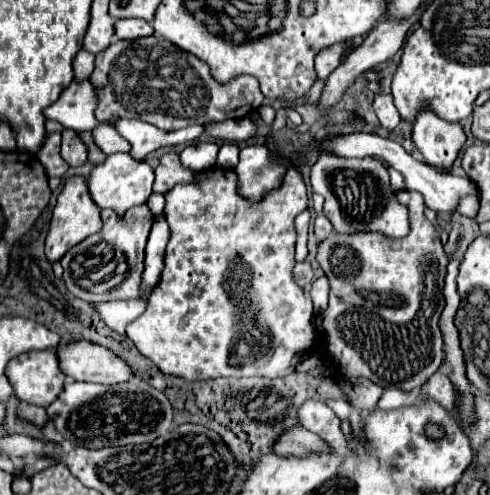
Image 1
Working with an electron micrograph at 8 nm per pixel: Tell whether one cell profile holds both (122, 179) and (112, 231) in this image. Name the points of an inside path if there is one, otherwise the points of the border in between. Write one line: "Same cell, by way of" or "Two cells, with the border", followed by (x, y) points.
Two cells, with the border (117, 215), (123, 216), (129, 209), (147, 204)

